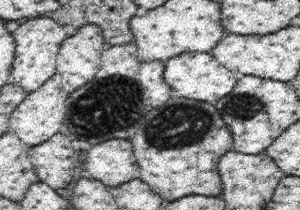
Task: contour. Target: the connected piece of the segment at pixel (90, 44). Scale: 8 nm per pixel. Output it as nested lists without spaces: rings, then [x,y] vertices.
[[[99,25],[79,27],[74,36],[61,43],[56,73],[63,77],[63,86],[69,92],[81,88],[98,73],[103,46],[105,40]]]

